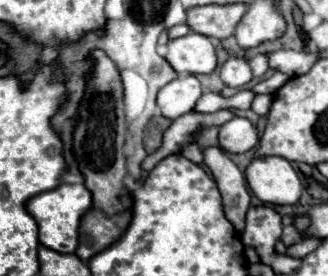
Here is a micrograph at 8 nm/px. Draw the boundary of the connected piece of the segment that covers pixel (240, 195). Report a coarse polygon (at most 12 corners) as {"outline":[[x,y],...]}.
{"outline":[[219,146],[205,148],[227,220],[243,232],[251,204],[243,172]]}

